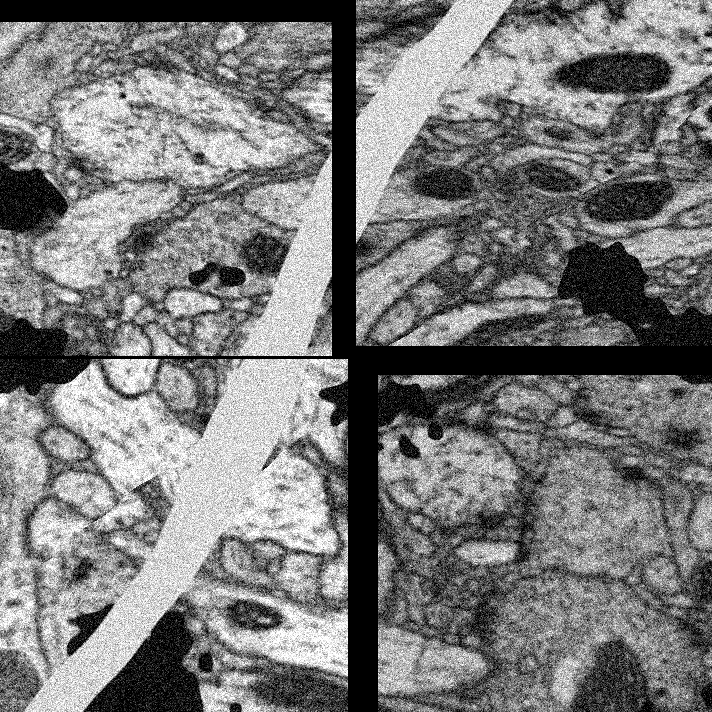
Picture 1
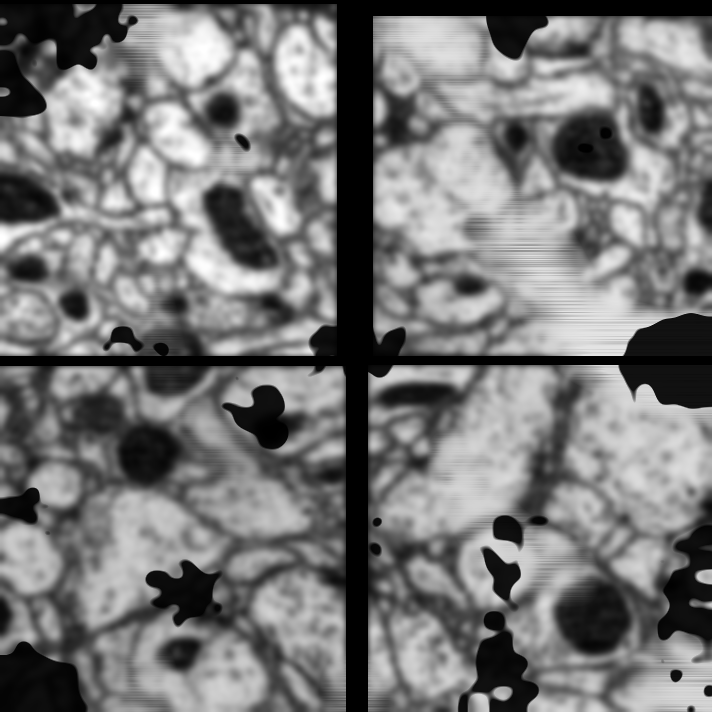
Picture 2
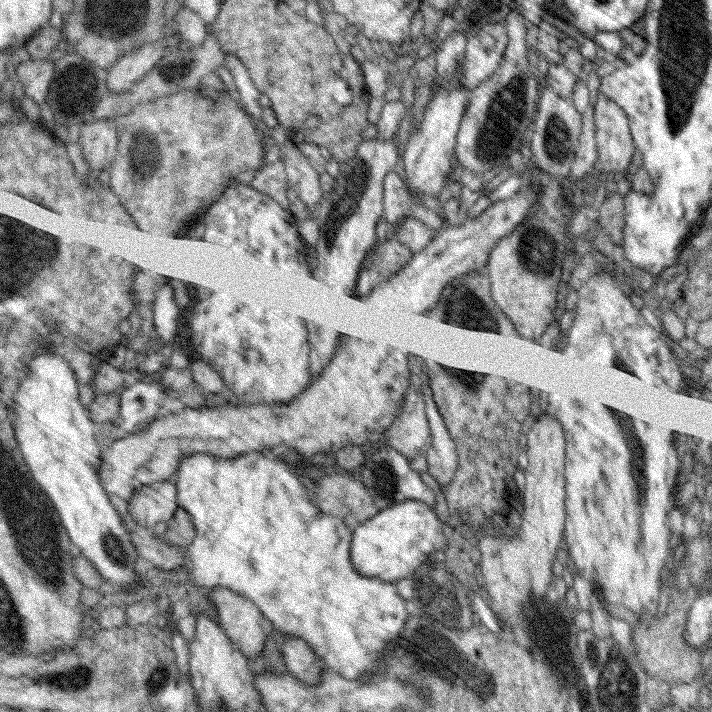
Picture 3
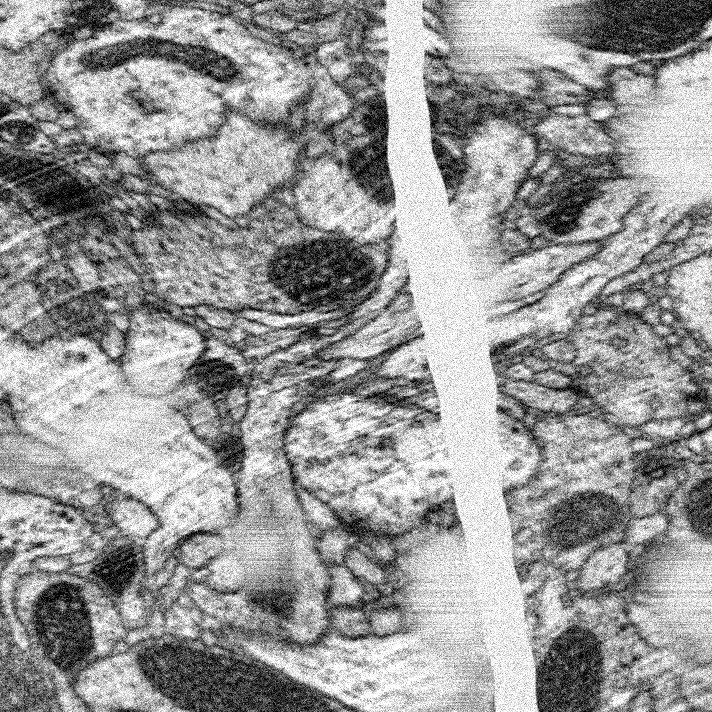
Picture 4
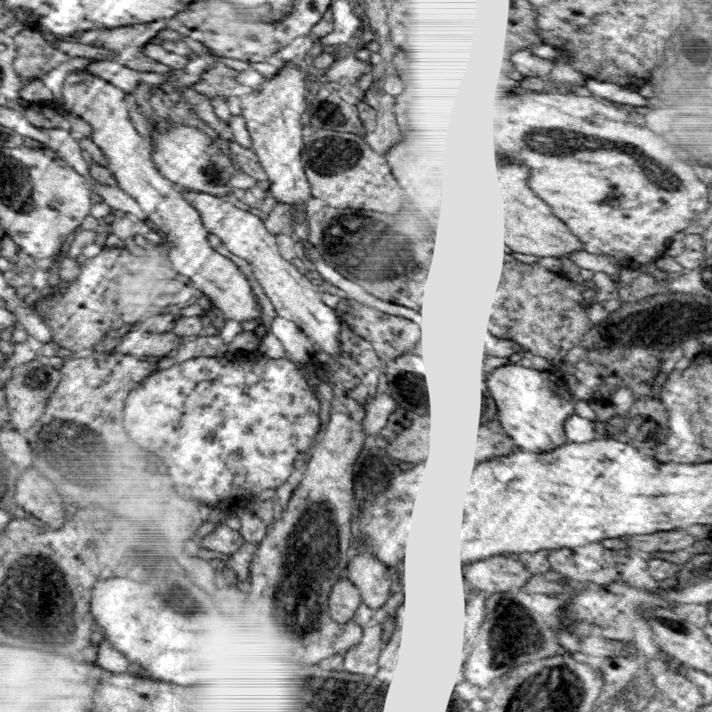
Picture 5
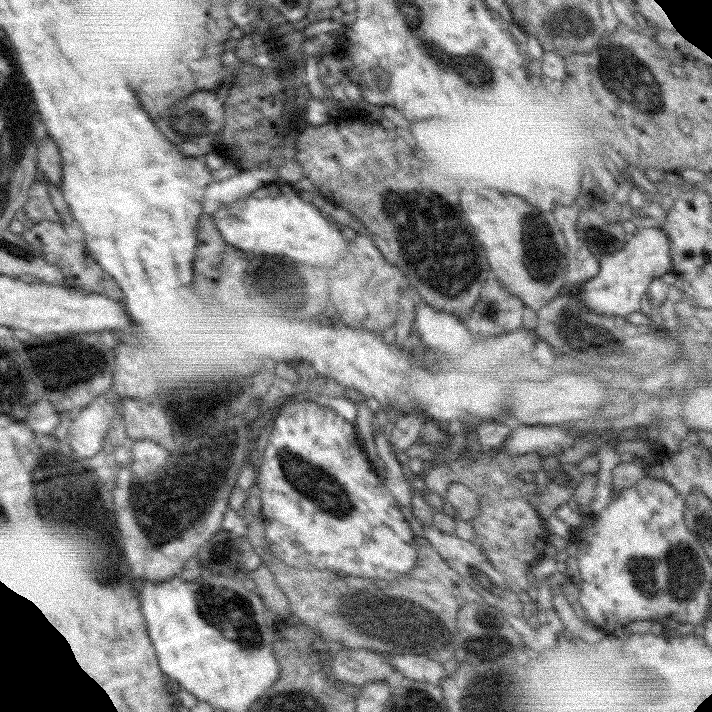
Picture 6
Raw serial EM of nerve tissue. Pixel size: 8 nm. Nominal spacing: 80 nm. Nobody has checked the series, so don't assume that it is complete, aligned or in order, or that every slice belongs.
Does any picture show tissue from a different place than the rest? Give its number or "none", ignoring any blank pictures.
2

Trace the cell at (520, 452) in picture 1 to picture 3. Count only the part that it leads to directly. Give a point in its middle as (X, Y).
(271, 178)

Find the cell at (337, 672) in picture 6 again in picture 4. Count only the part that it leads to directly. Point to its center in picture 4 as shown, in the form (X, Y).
(605, 568)

